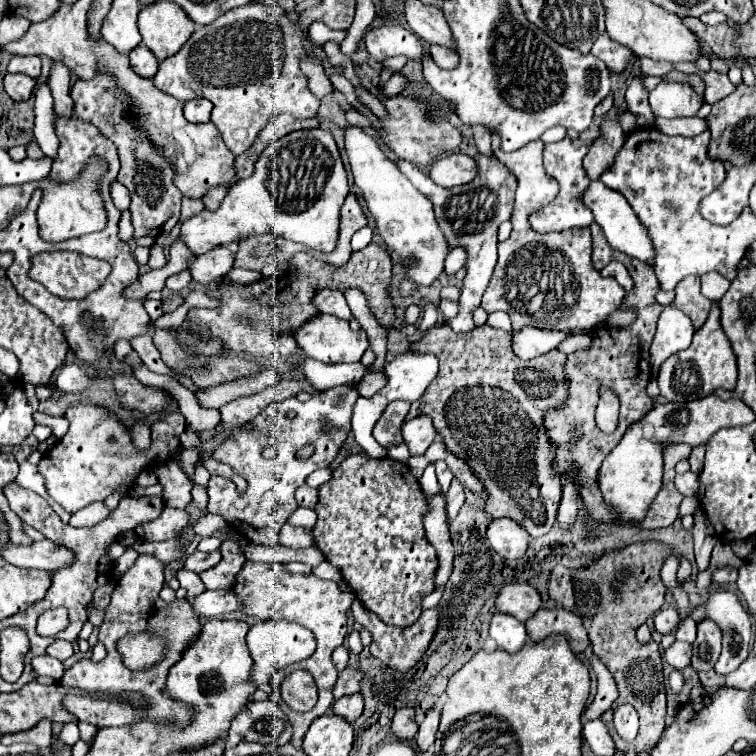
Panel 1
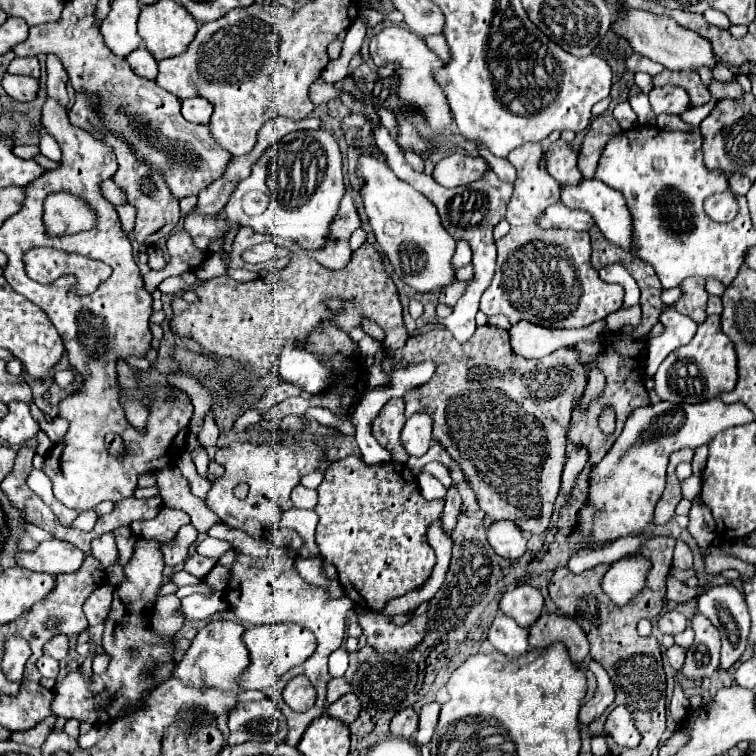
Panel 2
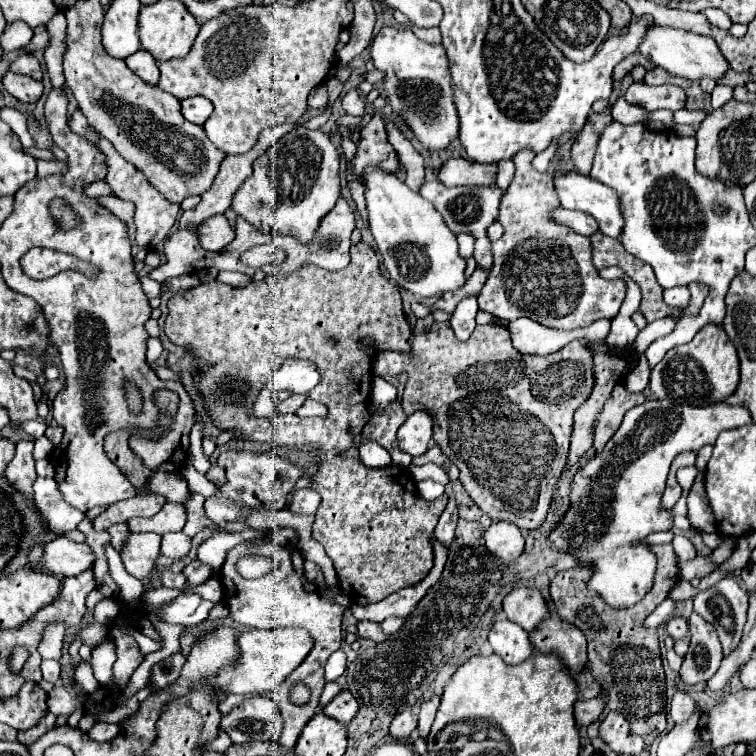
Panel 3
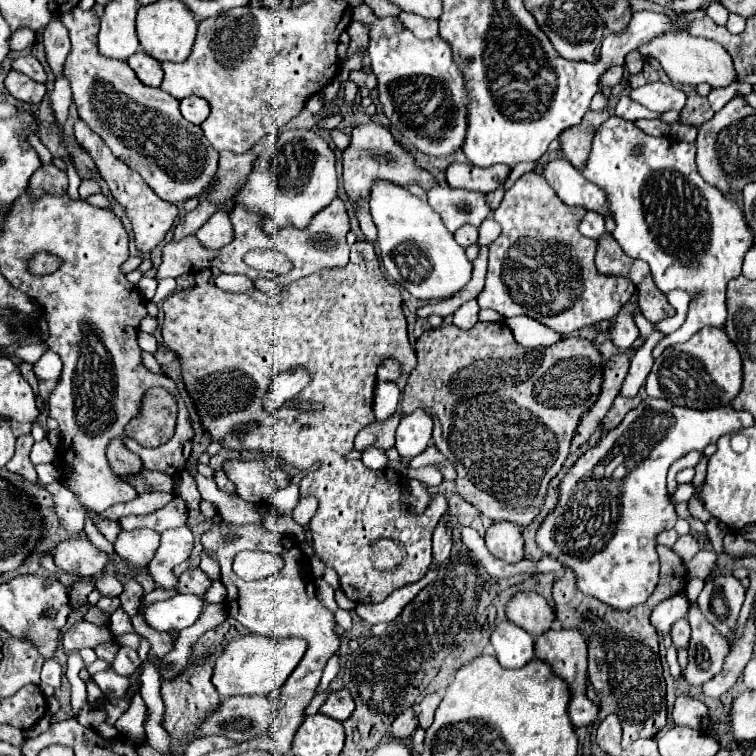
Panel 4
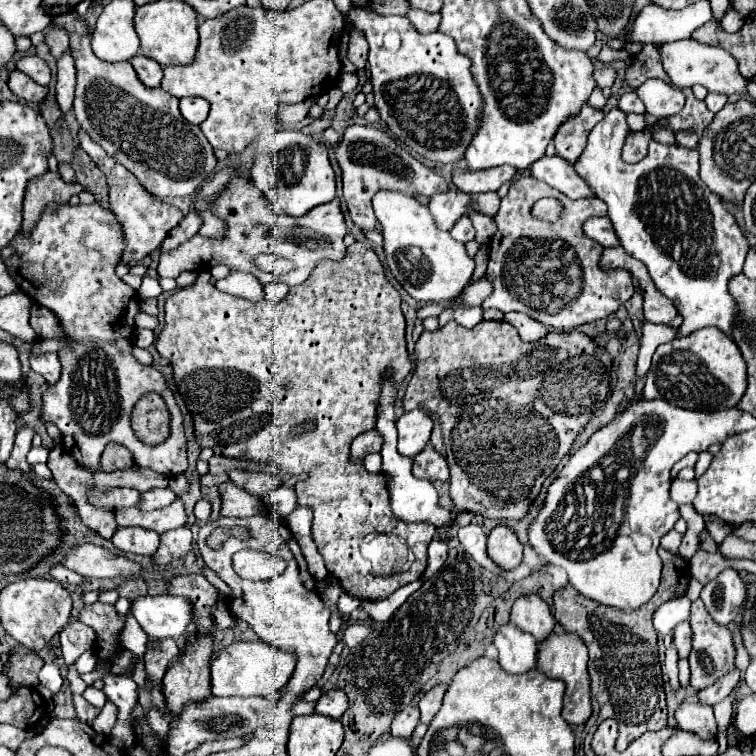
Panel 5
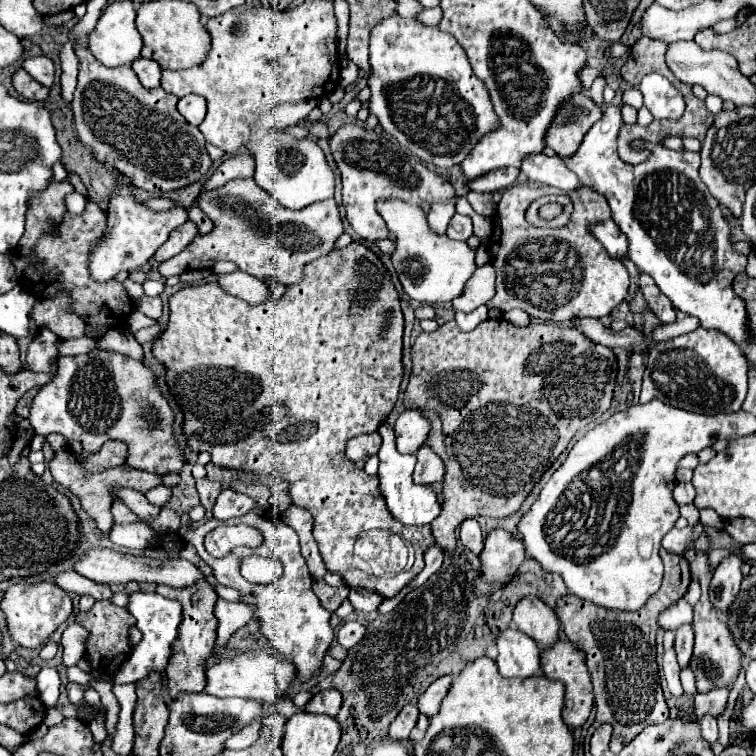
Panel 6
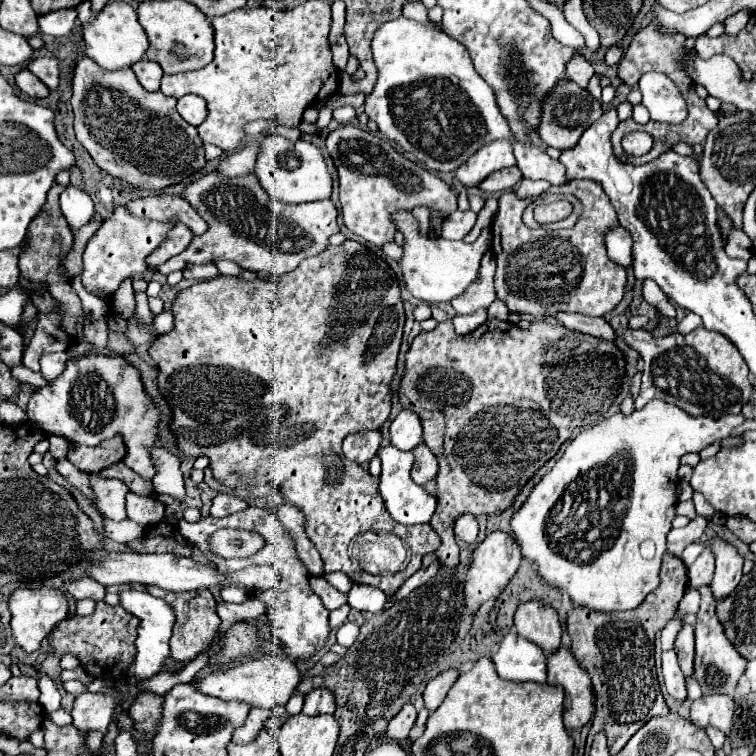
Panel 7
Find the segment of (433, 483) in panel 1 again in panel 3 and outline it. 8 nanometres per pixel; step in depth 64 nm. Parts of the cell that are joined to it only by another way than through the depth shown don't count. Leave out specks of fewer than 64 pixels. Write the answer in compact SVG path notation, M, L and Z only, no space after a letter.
M423 480L422 482L418 482L416 486L420 497L427 501L434 500L445 492L444 485L432 480Z

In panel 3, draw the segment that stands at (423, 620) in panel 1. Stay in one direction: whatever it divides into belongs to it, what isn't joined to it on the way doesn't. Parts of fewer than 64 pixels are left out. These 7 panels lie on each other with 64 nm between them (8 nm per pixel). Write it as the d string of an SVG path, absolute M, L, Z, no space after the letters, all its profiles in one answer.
M368 620L358 622L358 634L360 634L360 636L366 636L366 638L372 638L372 640L376 640L376 642L386 640L386 634L380 632L378 624L376 624L376 622L368 622Z

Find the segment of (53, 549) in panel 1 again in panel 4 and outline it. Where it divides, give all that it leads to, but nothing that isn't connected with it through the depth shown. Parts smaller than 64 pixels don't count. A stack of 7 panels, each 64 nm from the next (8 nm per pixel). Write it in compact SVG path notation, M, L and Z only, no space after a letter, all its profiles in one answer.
M66 540L54 548L58 568L76 576L100 576L110 564L110 556L90 540Z

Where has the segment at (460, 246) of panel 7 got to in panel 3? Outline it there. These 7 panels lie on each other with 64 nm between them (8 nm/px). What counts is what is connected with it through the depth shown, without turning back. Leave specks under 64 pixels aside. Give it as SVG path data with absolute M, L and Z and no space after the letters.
M366 168L364 178L370 230L390 278L408 292L424 298L462 288L466 284L466 260L460 258L456 236L444 224L440 212L394 174L380 168Z

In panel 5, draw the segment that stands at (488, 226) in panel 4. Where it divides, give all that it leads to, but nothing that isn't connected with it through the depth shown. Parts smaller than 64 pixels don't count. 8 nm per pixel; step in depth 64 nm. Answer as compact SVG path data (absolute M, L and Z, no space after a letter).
M468 212L468 216L470 216L470 220L472 220L472 224L474 224L474 230L476 230L476 242L478 244L488 244L490 242L490 238L494 236L494 232L496 232L496 224L494 224L494 220L492 218L488 218L488 216L484 216L484 214L476 214L476 212Z

